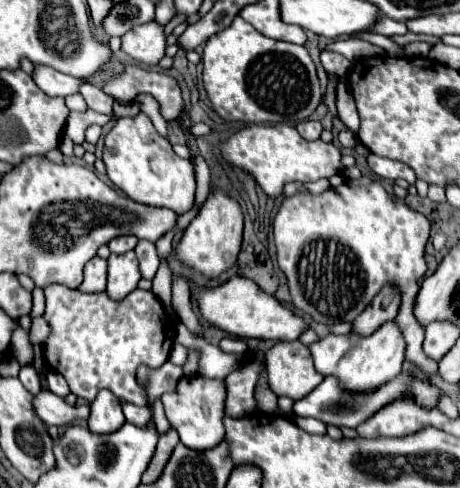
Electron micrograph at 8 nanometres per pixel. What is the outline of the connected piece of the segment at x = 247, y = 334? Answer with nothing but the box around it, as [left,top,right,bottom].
[189,276,305,340]

